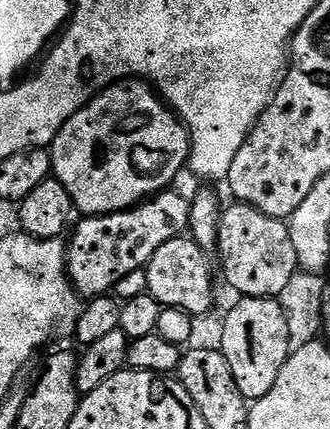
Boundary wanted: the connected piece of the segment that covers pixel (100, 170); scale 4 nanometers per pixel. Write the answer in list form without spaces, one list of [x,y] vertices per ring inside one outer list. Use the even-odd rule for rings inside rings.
[[[125,79],[117,81],[103,89],[98,96],[92,98],[88,104],[83,105],[71,119],[62,127],[62,131],[58,131],[56,138],[52,140],[50,146],[52,155],[52,171],[56,180],[62,183],[62,187],[66,187],[66,191],[70,191],[70,199],[75,203],[77,210],[81,214],[90,217],[101,217],[107,213],[117,213],[123,209],[132,209],[135,205],[139,205],[153,197],[158,193],[163,193],[169,188],[168,185],[180,172],[185,172],[188,164],[188,157],[192,154],[192,141],[188,138],[188,128],[184,122],[176,115],[176,110],[156,92],[155,88],[149,82],[143,79]]]

